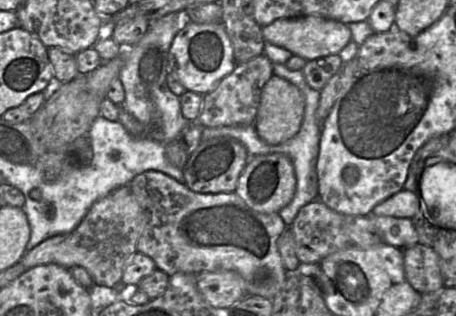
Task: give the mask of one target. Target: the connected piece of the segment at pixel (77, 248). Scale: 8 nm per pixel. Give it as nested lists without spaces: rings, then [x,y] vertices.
[[[121,186],[97,200],[71,233],[46,239],[26,251],[19,261],[27,270],[41,264],[83,267],[95,285],[116,286],[121,282],[126,263],[138,252],[138,240],[149,220],[149,212],[139,204],[130,186]]]

